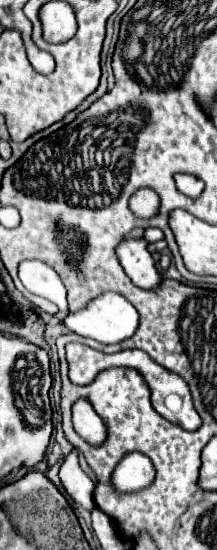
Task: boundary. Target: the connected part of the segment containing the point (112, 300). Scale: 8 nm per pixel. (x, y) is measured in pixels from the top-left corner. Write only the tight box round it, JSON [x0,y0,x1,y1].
[64,291,140,345]

